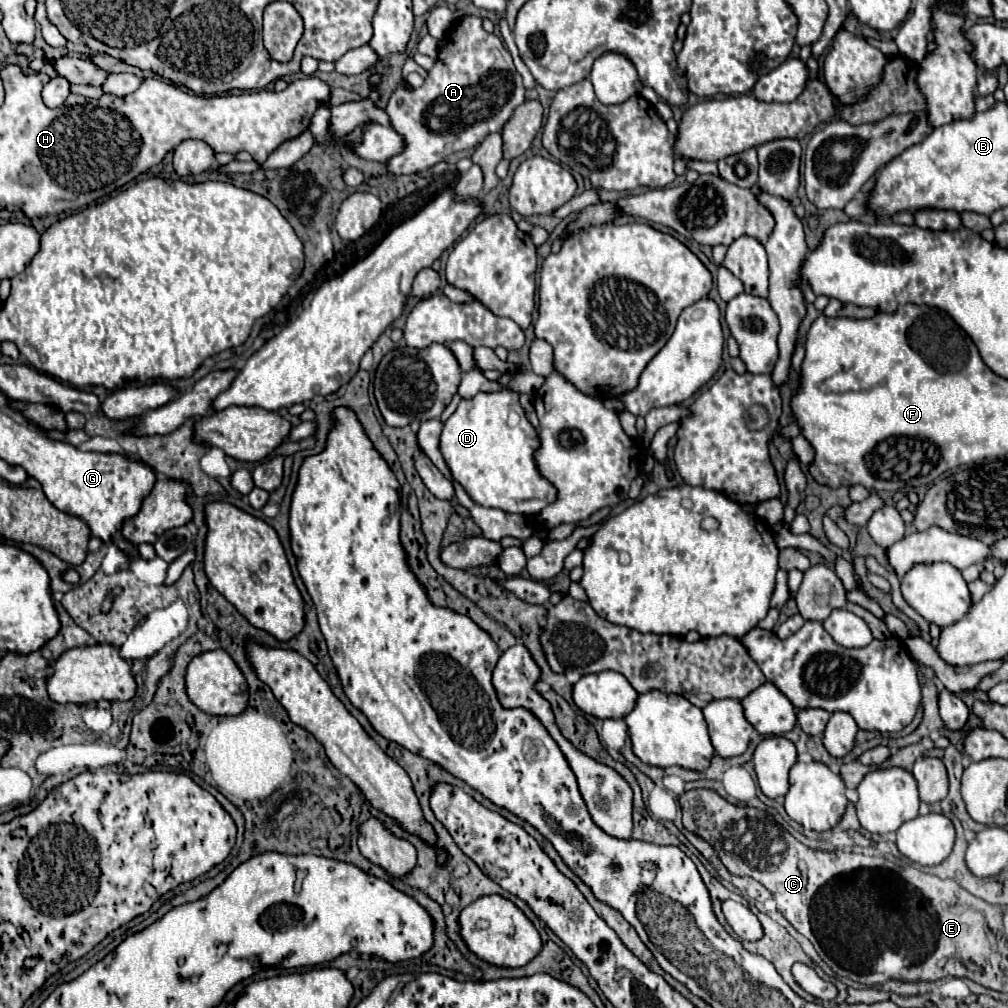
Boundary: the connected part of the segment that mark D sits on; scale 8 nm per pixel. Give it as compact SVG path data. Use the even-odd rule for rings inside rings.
M502 388L496 392L478 392L474 398L462 400L456 412L444 424L440 436L440 452L444 456L446 466L452 472L452 478L464 486L466 494L476 504L528 516L538 514L544 506L556 500L556 488L548 480L544 480L534 466L532 454L536 448L538 448L538 434L520 406L518 392L512 392L510 388Z

